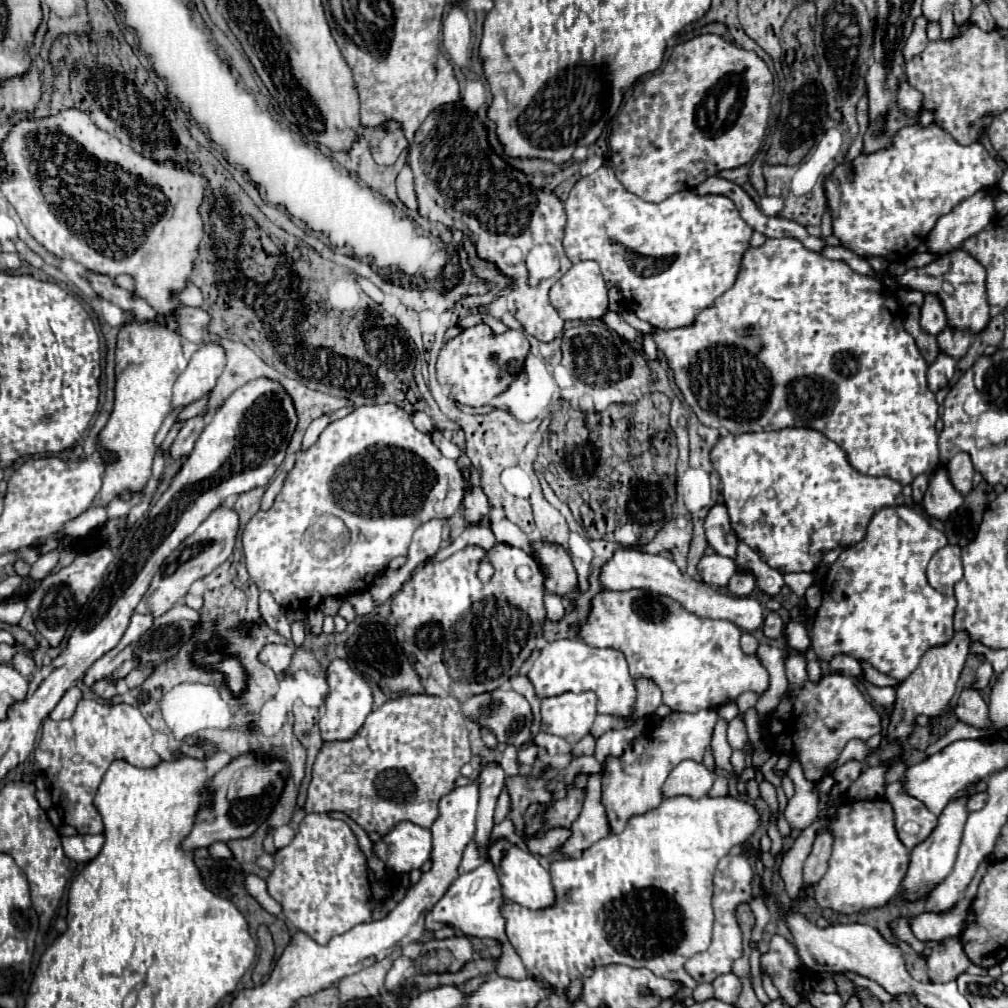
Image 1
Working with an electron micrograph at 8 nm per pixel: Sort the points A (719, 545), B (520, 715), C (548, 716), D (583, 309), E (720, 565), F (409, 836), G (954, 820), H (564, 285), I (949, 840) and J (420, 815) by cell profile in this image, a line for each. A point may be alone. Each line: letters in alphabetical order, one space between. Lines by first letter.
A
B
C
D H
E
F
G I
J

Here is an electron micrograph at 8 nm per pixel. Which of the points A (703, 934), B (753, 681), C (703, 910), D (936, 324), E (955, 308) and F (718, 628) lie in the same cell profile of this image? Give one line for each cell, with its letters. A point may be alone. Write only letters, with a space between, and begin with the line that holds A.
A C
B F
D
E

